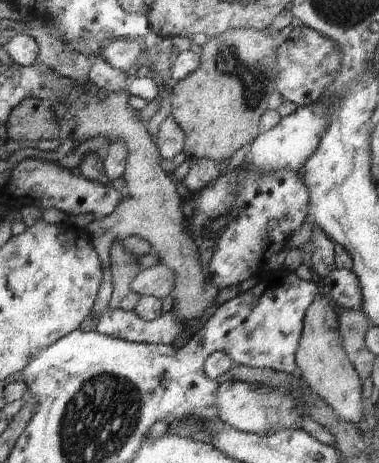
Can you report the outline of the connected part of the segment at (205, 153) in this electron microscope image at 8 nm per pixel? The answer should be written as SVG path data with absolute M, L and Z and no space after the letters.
M228 28L216 36L208 37L206 43L201 47L201 52L198 53L200 57L200 66L190 72L188 76L181 78L173 83L169 84L170 91L170 106L172 110L170 111L170 118L176 121L176 124L180 127L183 132L184 144L182 147L182 154L187 158L193 159L206 159L212 160L214 163L218 164L226 158L230 158L238 148L242 148L244 144L250 144L254 138L260 133L258 128L260 115L267 109L268 96L274 92L274 76L276 76L276 48L278 48L278 38L268 32L268 30L256 30L256 28Z

